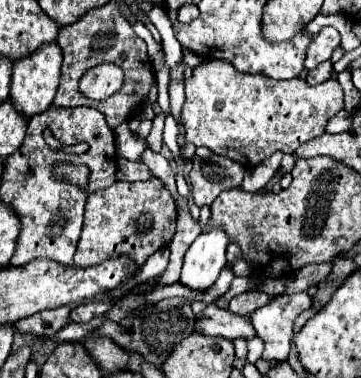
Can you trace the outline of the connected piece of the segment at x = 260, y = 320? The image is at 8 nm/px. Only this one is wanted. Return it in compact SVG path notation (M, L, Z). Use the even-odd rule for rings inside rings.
M293 293L271 299L267 305L251 313L251 325L257 337L265 341L263 359L287 361L293 341L293 323L297 315L311 307L309 293Z

